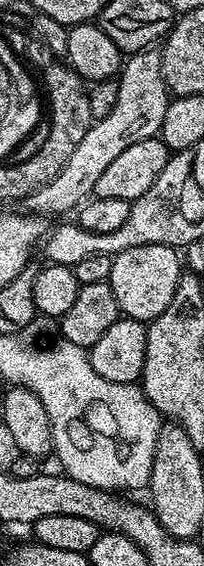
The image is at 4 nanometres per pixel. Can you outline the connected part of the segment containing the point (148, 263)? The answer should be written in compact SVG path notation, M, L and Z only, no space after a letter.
M141 244L112 257L109 281L113 296L117 296L119 309L126 317L146 324L169 308L177 292L177 280L181 273L179 254L180 251L174 246Z

